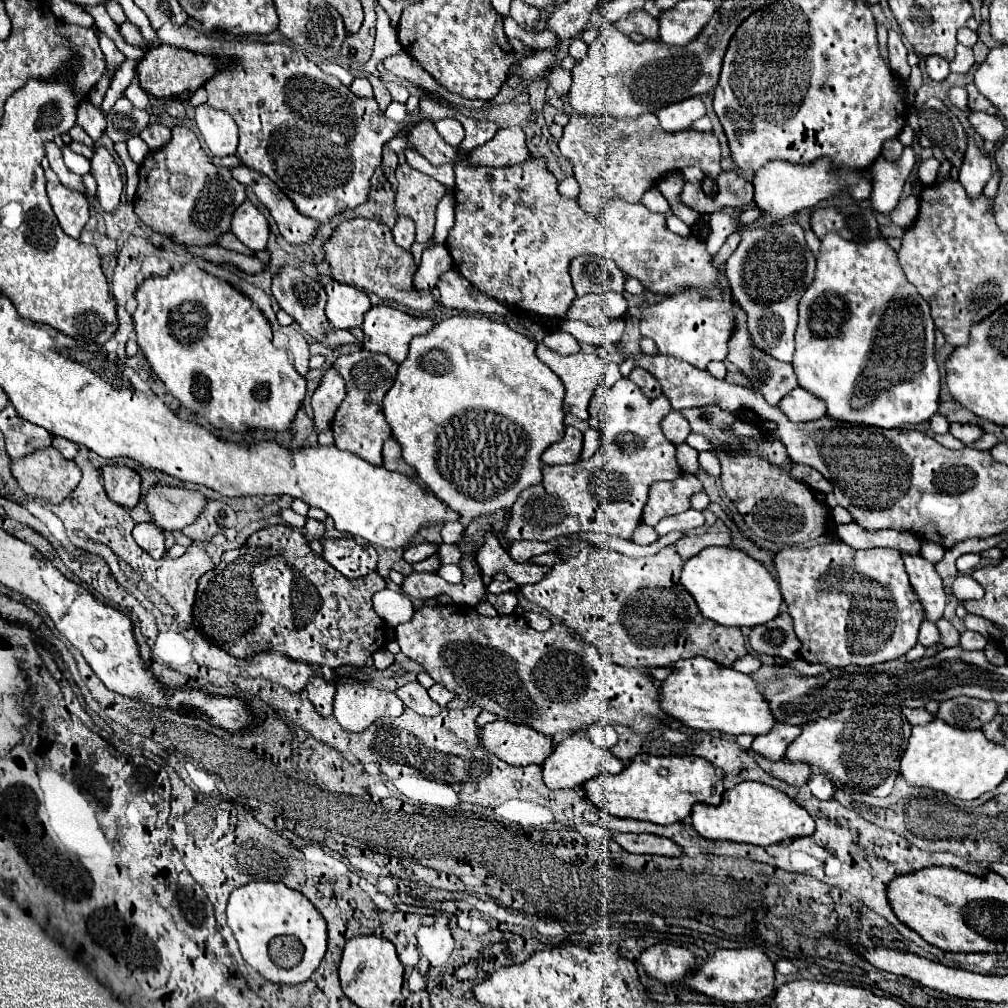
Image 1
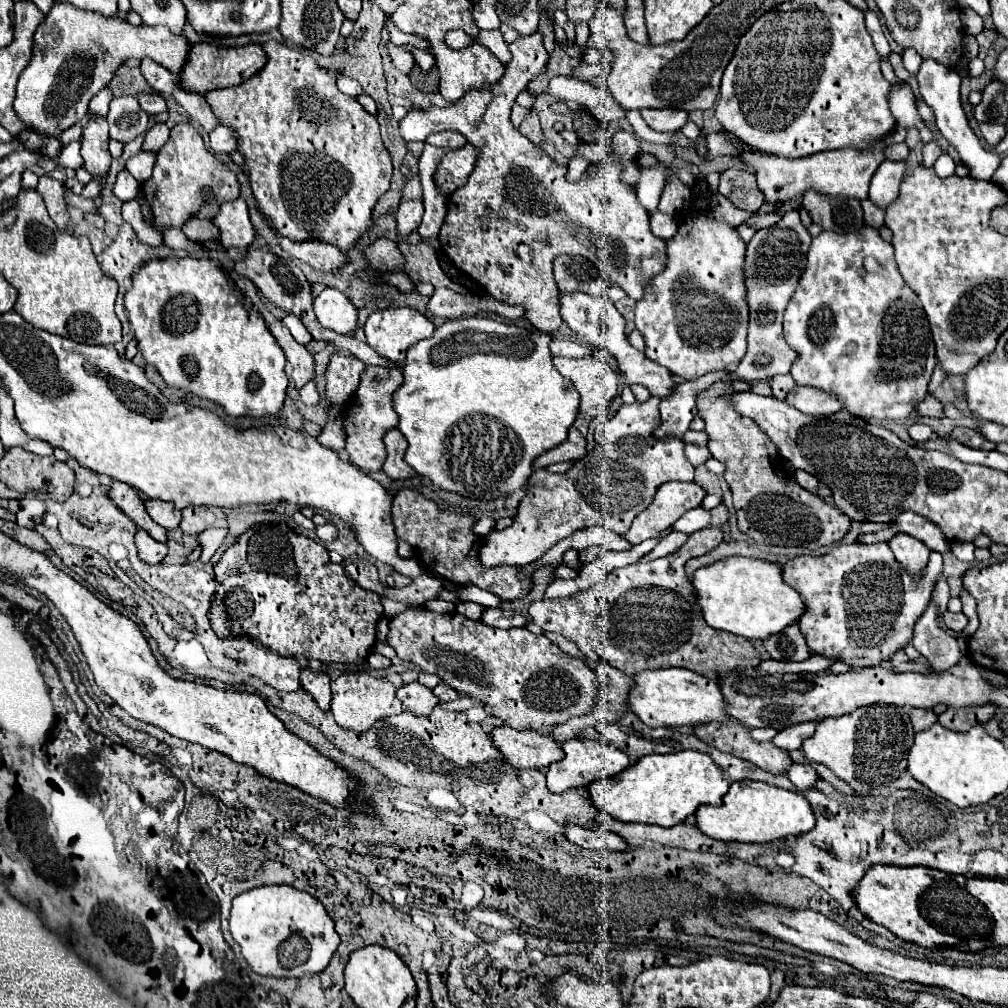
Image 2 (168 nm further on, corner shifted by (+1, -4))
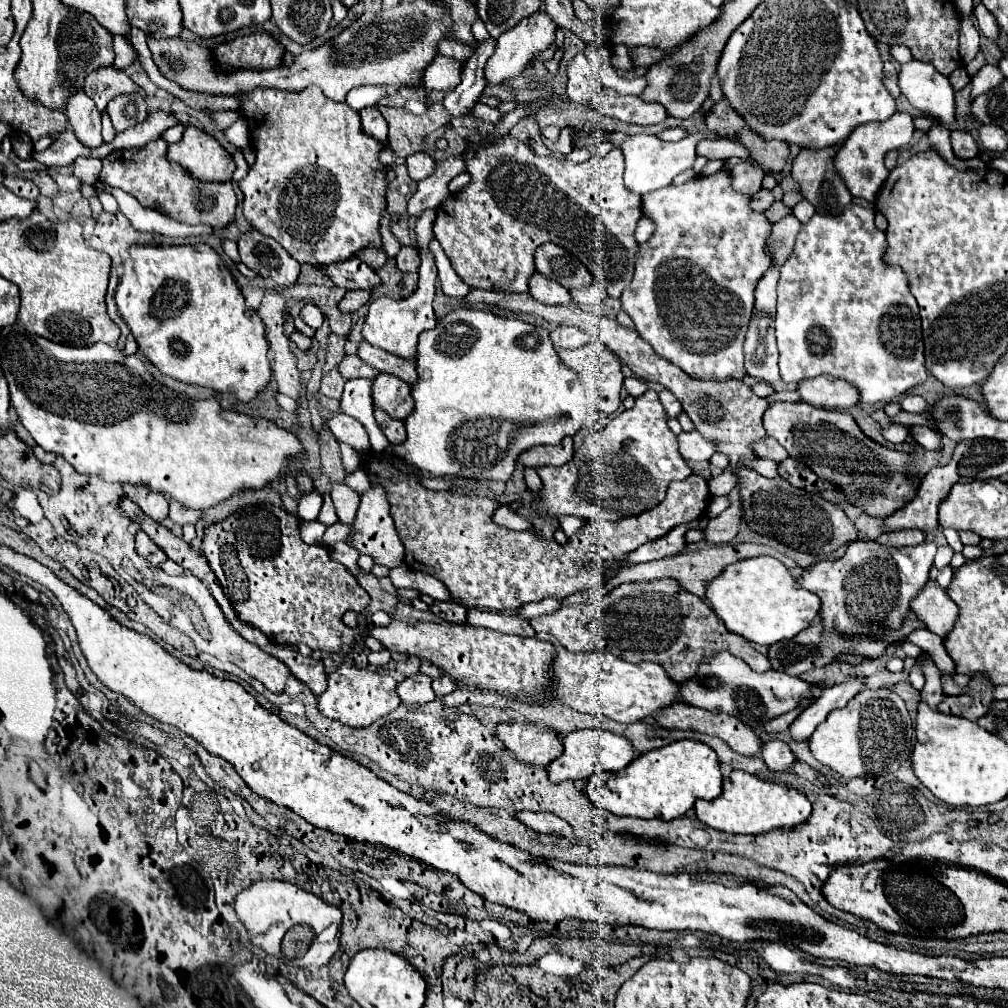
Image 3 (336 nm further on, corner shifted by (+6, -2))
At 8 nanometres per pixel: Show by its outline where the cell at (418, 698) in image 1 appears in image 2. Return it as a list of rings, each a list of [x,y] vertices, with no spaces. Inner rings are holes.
[[[410,683],[410,685],[402,685],[396,691],[396,697],[402,701],[402,705],[412,711],[414,715],[428,715],[432,713],[432,709],[438,705],[438,699],[434,697],[432,689],[426,689],[424,685]]]

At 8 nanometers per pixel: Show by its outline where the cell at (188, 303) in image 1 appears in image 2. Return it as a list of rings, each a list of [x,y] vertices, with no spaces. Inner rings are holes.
[[[188,257],[188,259],[154,259],[154,261],[148,261],[132,277],[132,289],[124,295],[124,307],[128,311],[128,319],[130,319],[130,325],[132,325],[132,331],[134,331],[134,337],[138,341],[138,349],[140,349],[142,357],[158,369],[158,373],[166,381],[166,385],[170,385],[174,389],[184,389],[184,391],[194,393],[202,399],[218,403],[220,407],[226,409],[226,413],[230,417],[242,417],[244,415],[244,417],[252,417],[252,419],[262,419],[262,417],[278,415],[282,411],[284,401],[286,401],[286,389],[288,389],[288,383],[290,383],[288,375],[284,373],[284,367],[286,367],[284,351],[278,347],[276,339],[268,331],[268,327],[266,327],[264,319],[260,317],[260,313],[246,305],[244,293],[236,287],[236,283],[230,281],[230,285],[228,285],[228,277],[222,271],[222,267],[218,265],[218,261],[214,261],[214,259],[192,259],[192,257]]]

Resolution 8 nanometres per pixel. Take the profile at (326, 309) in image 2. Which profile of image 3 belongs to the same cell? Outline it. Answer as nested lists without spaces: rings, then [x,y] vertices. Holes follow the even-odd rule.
[[[307,303],[303,309],[301,309],[301,319],[313,327],[313,329],[319,329],[321,323],[323,323],[323,313],[321,309],[315,305],[315,303]]]

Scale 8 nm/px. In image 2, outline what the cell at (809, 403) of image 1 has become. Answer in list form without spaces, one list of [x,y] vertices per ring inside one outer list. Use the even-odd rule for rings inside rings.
[[[796,385],[788,393],[786,403],[792,405],[794,409],[798,409],[800,413],[820,415],[820,417],[828,417],[828,415],[842,409],[842,403],[838,401],[836,395],[814,389],[814,387],[802,387],[802,385]]]

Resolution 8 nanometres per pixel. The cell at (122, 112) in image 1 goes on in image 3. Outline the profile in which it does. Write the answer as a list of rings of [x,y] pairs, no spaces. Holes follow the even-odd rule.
[[[139,89],[135,95],[117,95],[107,105],[107,113],[111,115],[115,131],[125,131],[127,127],[133,127],[135,123],[141,123],[147,117],[145,107],[145,93]]]

